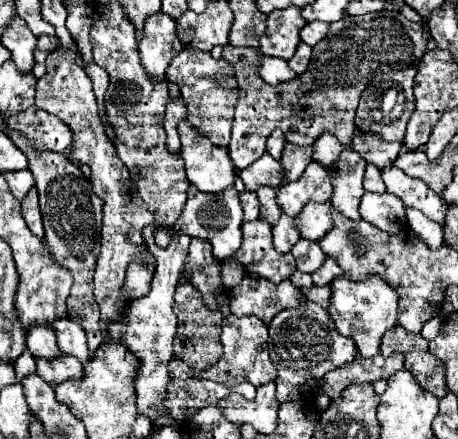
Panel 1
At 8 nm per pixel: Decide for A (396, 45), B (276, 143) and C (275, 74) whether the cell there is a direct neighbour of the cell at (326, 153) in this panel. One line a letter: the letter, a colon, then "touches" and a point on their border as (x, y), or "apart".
A: touches (333, 135)
B: apart
C: apart

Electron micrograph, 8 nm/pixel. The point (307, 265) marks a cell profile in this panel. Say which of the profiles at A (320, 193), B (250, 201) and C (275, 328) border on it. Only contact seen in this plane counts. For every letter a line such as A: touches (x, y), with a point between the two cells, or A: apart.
A: apart
B: apart
C: apart

